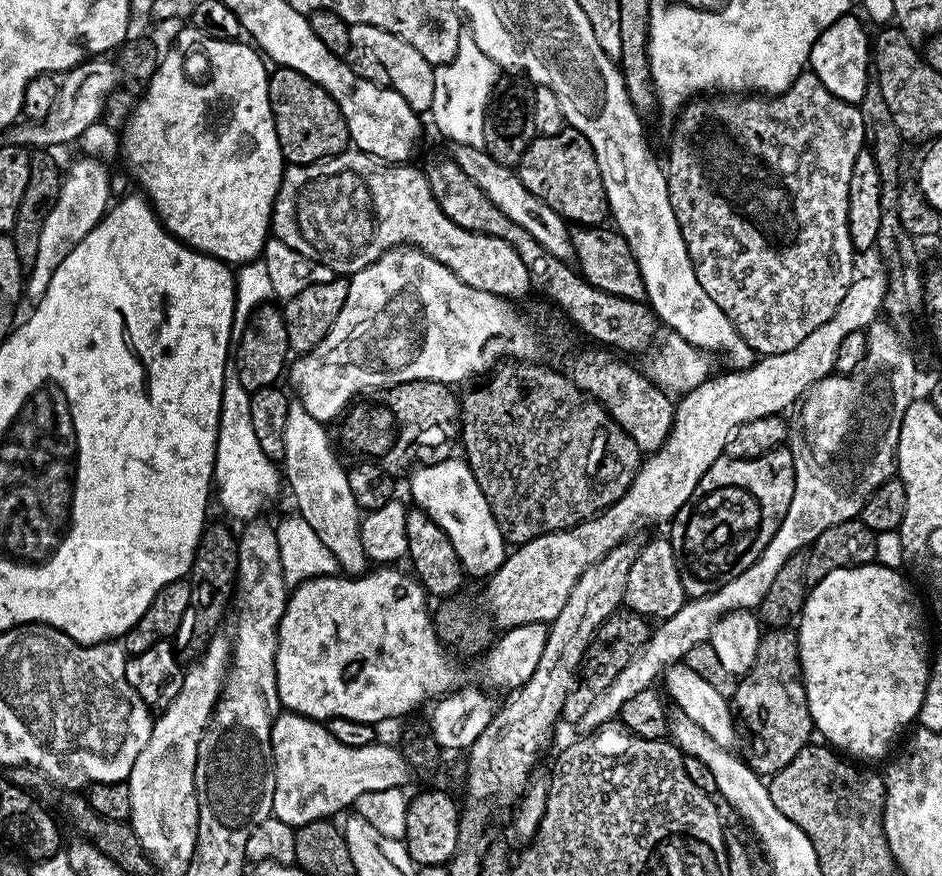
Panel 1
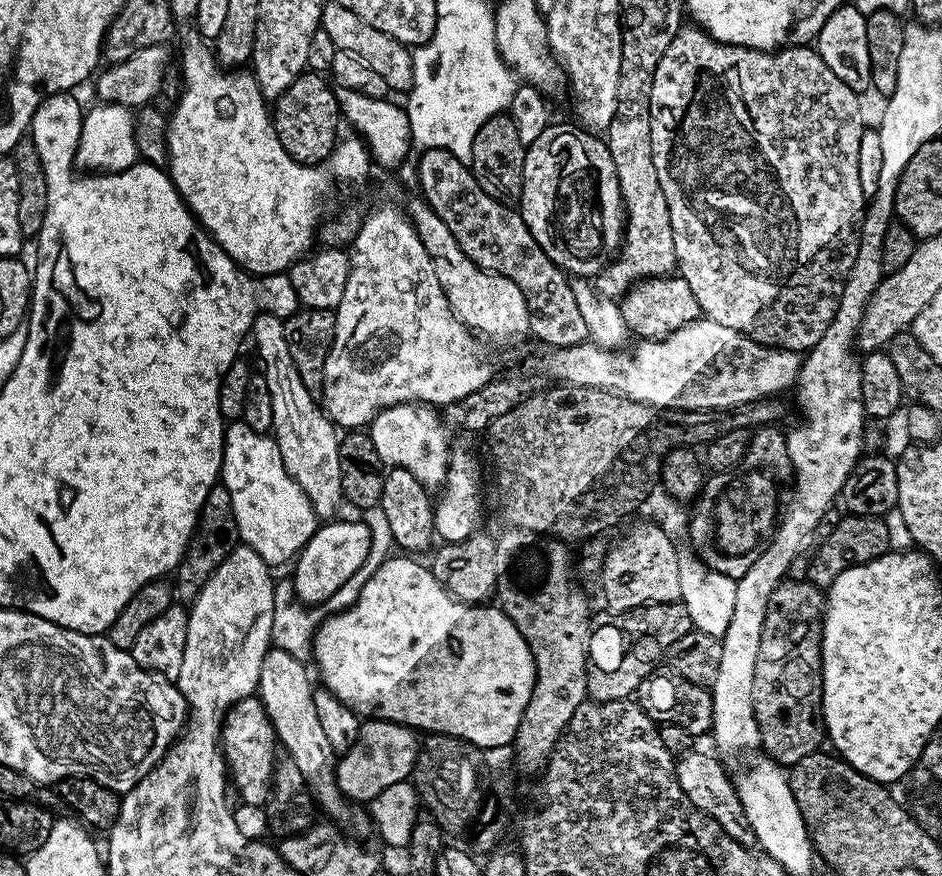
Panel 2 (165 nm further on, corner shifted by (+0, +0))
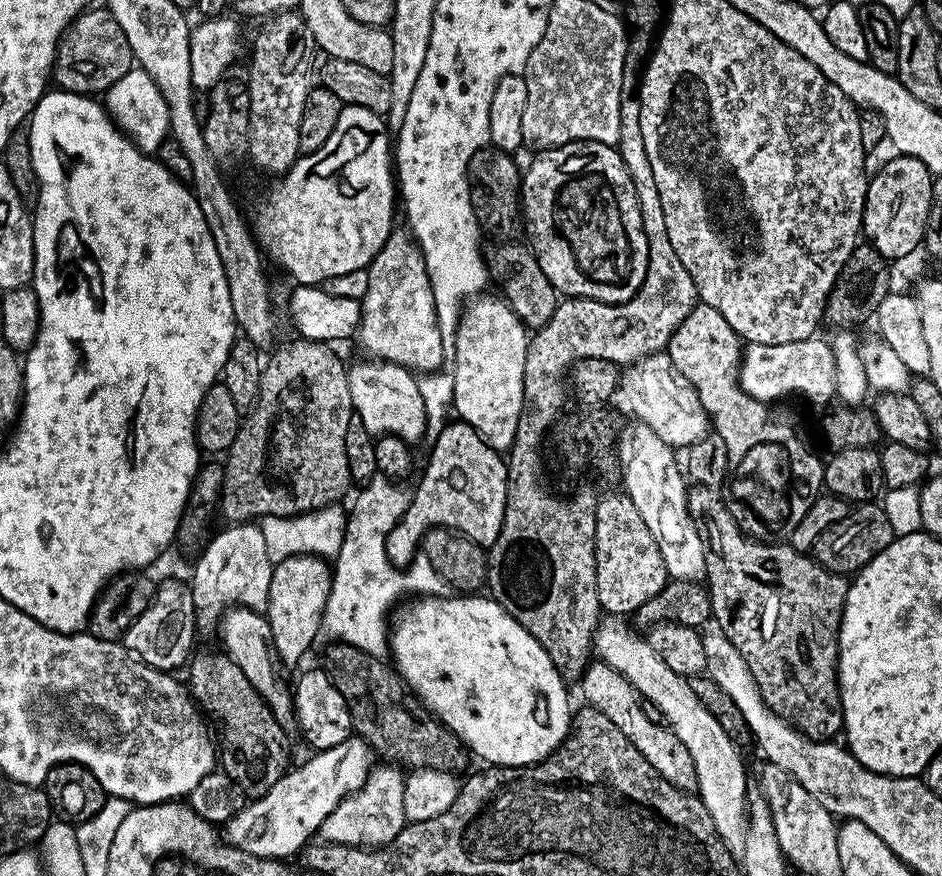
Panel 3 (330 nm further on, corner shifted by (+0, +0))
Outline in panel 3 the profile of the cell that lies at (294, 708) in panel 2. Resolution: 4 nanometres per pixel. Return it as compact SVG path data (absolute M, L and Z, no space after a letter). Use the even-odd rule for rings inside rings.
M233 606L220 617L219 628L220 640L224 643L223 651L240 667L242 674L250 678L250 686L254 686L254 690L268 703L268 709L275 714L277 720L291 721L294 716L294 696L289 685L288 688L284 685L284 680L276 669L278 657L272 646L272 631L267 615L261 614L255 608Z

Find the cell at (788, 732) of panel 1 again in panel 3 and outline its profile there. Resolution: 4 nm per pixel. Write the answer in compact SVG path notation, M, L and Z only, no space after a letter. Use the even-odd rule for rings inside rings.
M692 484L688 488L688 513L694 522L694 530L698 532L698 538L702 538L702 550L705 554L710 553L704 561L704 570L706 573L708 595L712 597L712 615L715 623L724 624L720 625L722 626L724 637L739 650L742 658L746 658L746 666L750 666L750 674L754 674L754 682L758 682L758 690L762 694L766 706L770 706L773 714L781 716L782 719L788 721L793 728L804 733L805 737L839 737L844 727L844 715L842 714L842 702L840 701L840 682L838 679L838 669L840 666L840 623L842 622L844 603L846 602L846 594L848 593L848 585L850 583L849 577L839 572L826 570L809 553L794 550L791 543L761 542L751 535L748 535L749 537L743 536L739 528L741 525L732 515L725 497L723 495L716 495L720 495L717 489L707 488L701 484Z

